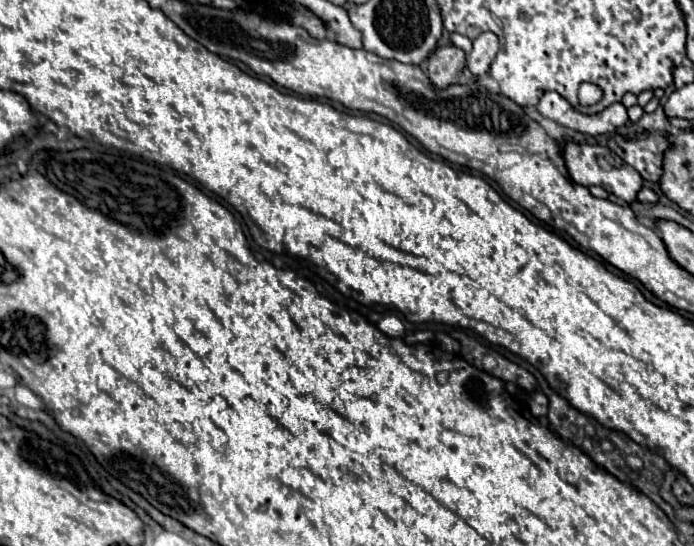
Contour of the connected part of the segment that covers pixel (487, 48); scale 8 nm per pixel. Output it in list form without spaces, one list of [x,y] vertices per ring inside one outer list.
[[[487,31],[487,33],[481,33],[475,41],[473,41],[473,51],[467,55],[467,67],[473,75],[481,77],[489,71],[489,65],[491,61],[495,59],[499,51],[499,39],[495,33]]]

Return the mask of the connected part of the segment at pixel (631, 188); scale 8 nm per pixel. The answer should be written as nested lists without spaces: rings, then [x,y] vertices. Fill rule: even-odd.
[[[565,141],[561,143],[561,155],[565,159],[565,167],[571,175],[571,179],[583,187],[591,187],[591,185],[599,185],[605,191],[625,199],[627,203],[635,201],[637,191],[641,189],[641,175],[631,169],[631,165],[627,165],[619,155],[615,155],[609,147],[601,147],[601,145],[579,145],[573,141]]]

